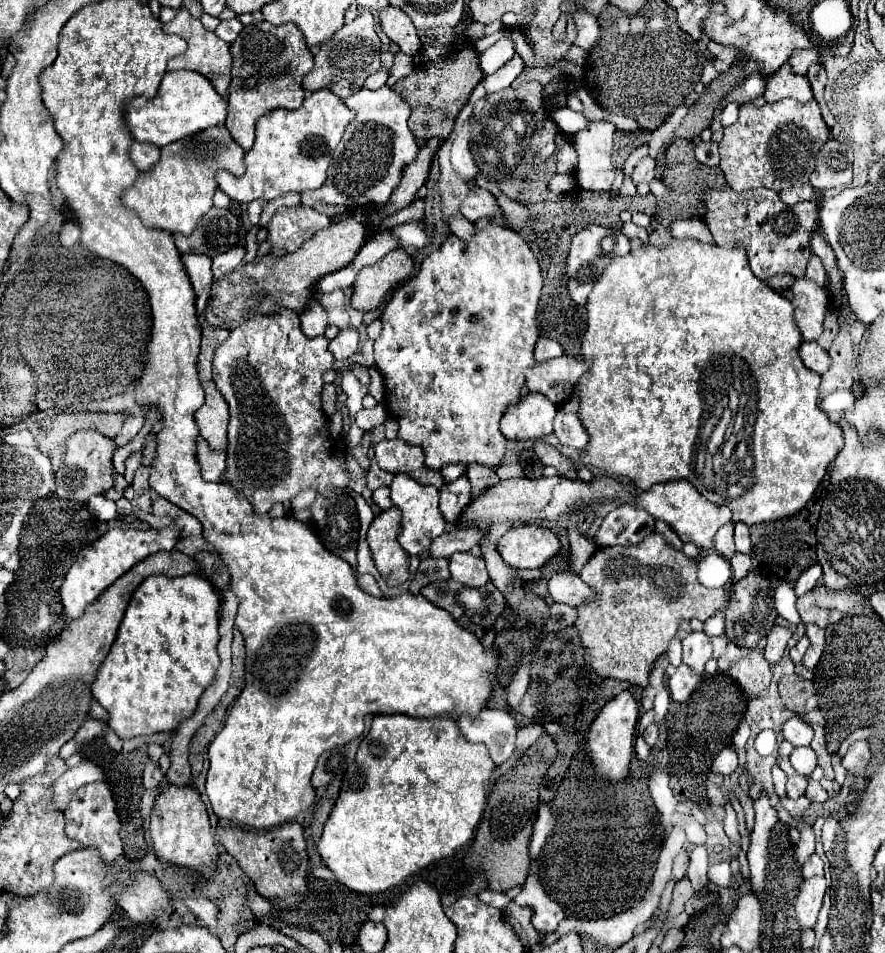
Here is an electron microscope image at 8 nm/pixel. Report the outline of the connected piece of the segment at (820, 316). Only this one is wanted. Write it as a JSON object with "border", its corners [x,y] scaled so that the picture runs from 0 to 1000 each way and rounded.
{"border":[[[901,293],[896,297],[896,310],[896,322],[898,318],[905,318],[905,314],[912,314],[912,318],[905,318],[905,322],[898,324],[898,337],[907,356],[921,358],[930,349],[930,337],[937,326],[937,307],[921,295]]]}

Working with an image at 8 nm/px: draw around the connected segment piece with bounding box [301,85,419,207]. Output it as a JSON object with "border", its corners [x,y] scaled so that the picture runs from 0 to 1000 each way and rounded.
{"border":[[[437,89],[424,95],[417,93],[408,93],[403,98],[399,98],[397,102],[390,104],[390,110],[394,114],[401,116],[401,125],[392,131],[385,150],[381,152],[379,161],[376,161],[376,169],[374,169],[374,177],[369,179],[369,190],[356,198],[356,200],[345,200],[340,205],[340,213],[342,215],[356,215],[356,213],[374,213],[374,215],[394,215],[394,217],[406,217],[406,215],[435,215],[437,209],[442,207],[444,198],[451,194],[453,186],[455,186],[455,177],[460,173],[464,173],[464,169],[469,169],[473,154],[471,148],[467,144],[467,140],[460,133],[460,125],[462,125],[462,110],[460,106],[455,106],[444,93],[440,93]]]}

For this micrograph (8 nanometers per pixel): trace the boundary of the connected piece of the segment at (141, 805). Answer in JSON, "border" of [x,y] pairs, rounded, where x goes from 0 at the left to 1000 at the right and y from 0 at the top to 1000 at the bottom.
{"border":[[[110,773],[105,778],[92,780],[92,792],[98,799],[105,799],[119,809],[119,820],[125,826],[128,838],[132,843],[132,853],[137,859],[137,880],[139,880],[139,897],[148,903],[157,903],[164,897],[171,897],[171,880],[168,880],[168,853],[171,838],[164,841],[164,828],[159,824],[159,811],[166,799],[166,782],[159,782],[146,790],[130,790],[121,784],[119,775]]]}

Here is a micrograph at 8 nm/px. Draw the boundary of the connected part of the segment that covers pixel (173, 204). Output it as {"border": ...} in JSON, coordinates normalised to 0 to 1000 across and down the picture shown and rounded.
{"border":[[[254,131],[238,133],[214,146],[182,154],[182,167],[177,173],[159,182],[153,194],[144,198],[137,209],[146,219],[157,224],[166,238],[216,247],[229,224],[241,217],[238,209],[245,200],[245,190],[241,184],[245,177],[275,184],[275,156],[263,148]]]}

